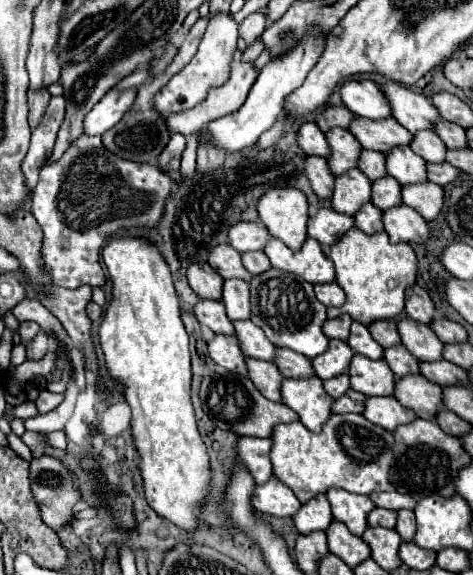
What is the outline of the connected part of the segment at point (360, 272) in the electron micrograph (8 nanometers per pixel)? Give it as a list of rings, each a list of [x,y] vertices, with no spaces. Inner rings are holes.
[[[351,228],[337,244],[325,248],[325,256],[335,264],[335,282],[345,292],[345,304],[329,308],[327,318],[349,314],[361,324],[369,324],[379,318],[395,318],[405,306],[405,288],[415,282],[417,258],[409,244],[391,244],[385,232],[365,234],[359,228]]]

